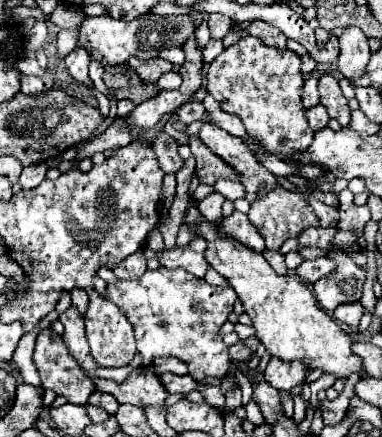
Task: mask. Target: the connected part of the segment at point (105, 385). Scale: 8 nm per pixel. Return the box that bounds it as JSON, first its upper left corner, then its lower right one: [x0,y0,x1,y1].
[91,368,169,408]

